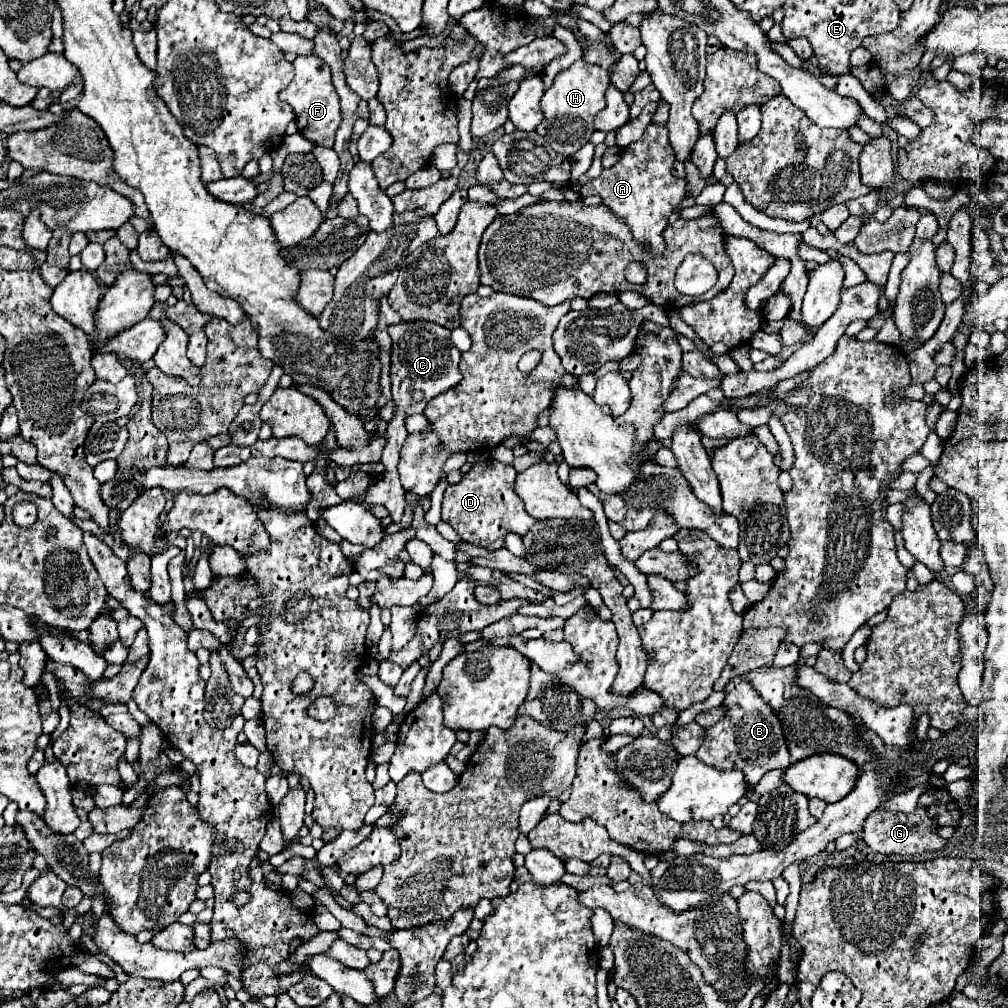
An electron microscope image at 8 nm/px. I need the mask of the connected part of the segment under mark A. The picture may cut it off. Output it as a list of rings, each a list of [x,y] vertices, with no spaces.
[[[650,123],[644,135],[636,143],[624,149],[622,157],[614,167],[604,169],[600,177],[592,179],[580,189],[580,197],[586,195],[602,197],[602,203],[628,223],[636,241],[650,245],[652,255],[664,251],[662,231],[668,225],[668,217],[672,215],[674,207],[684,199],[684,187],[686,187],[684,178],[672,175],[675,156],[669,143],[668,133],[665,124]]]

